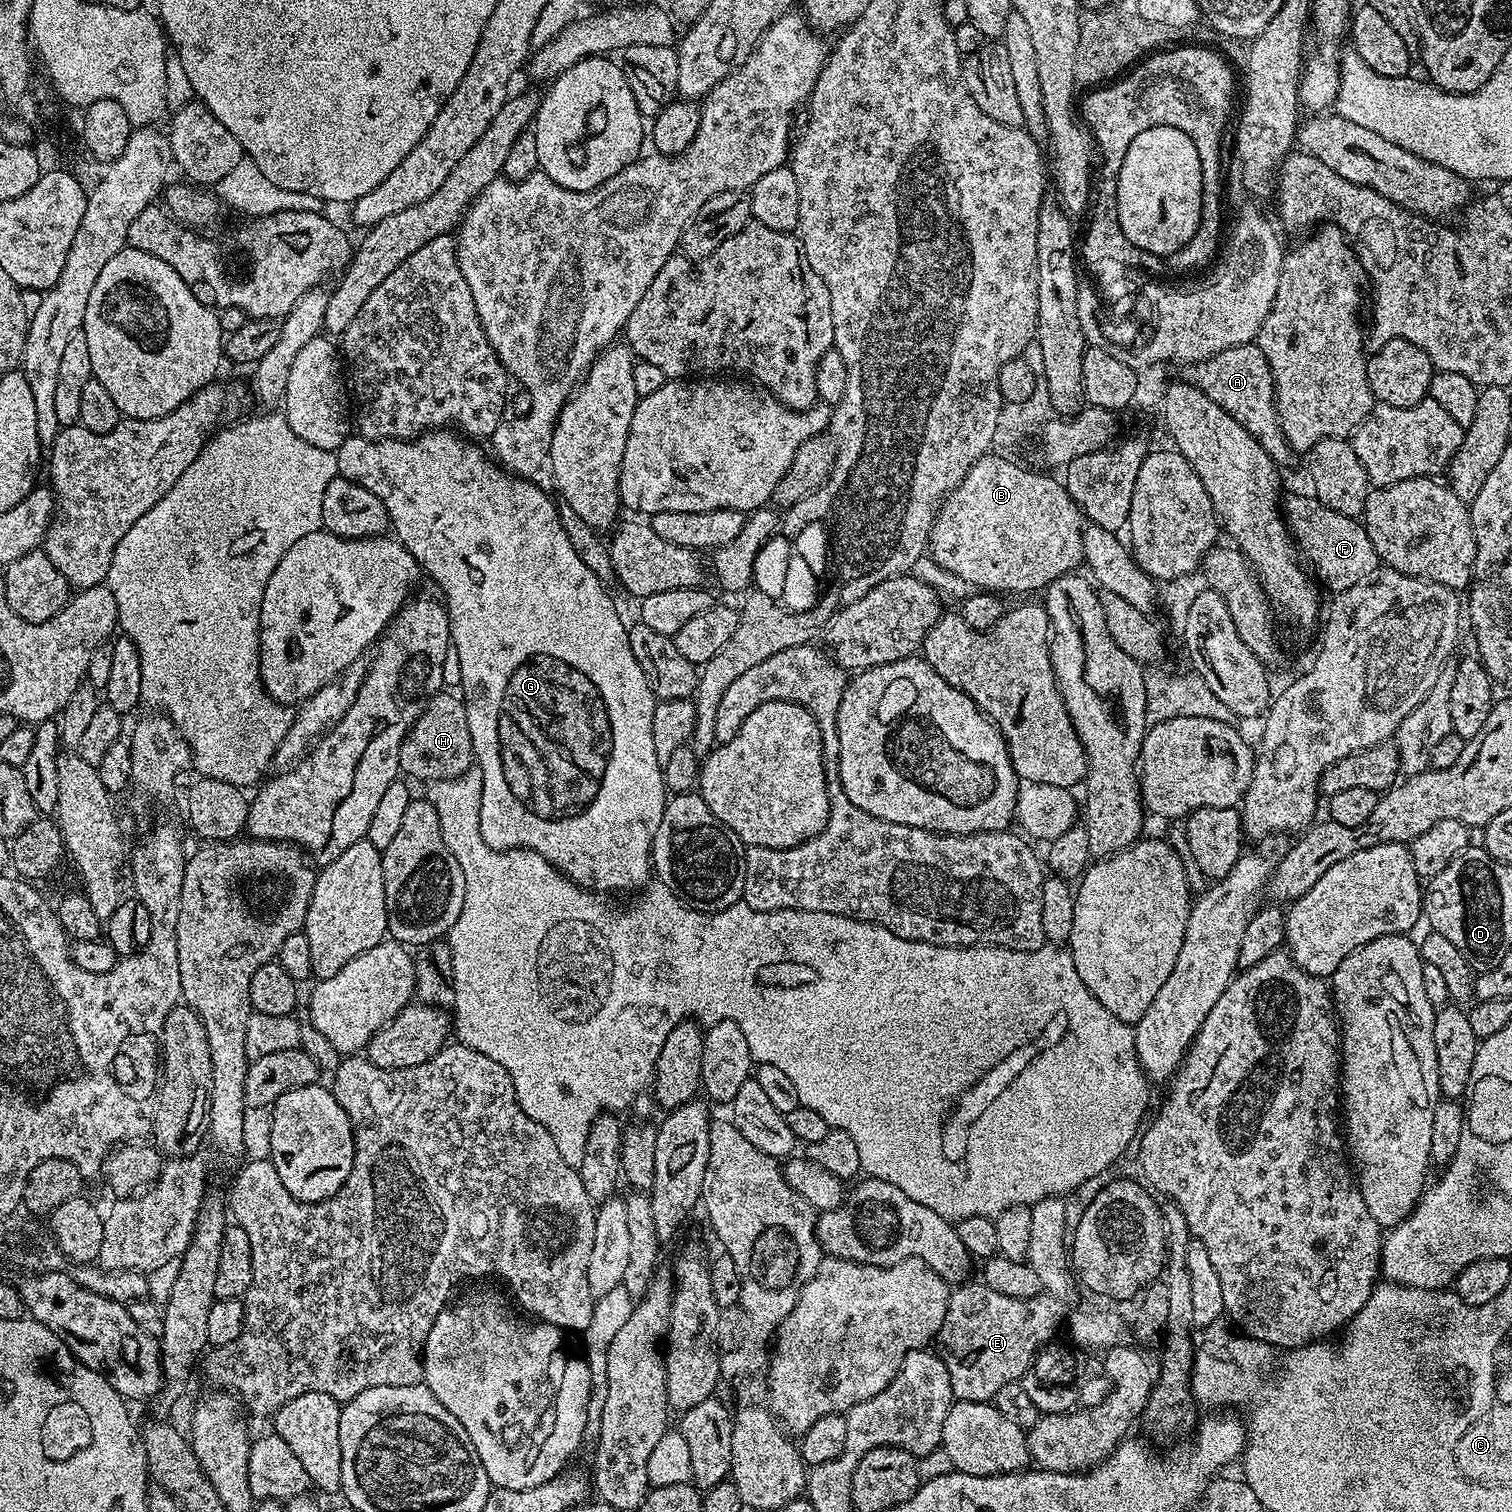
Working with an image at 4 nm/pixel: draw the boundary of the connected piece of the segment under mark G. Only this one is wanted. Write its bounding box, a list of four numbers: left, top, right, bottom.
[335,428,666,894]

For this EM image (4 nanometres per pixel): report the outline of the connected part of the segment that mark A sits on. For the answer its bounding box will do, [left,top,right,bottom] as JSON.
[1191,342,1294,466]

